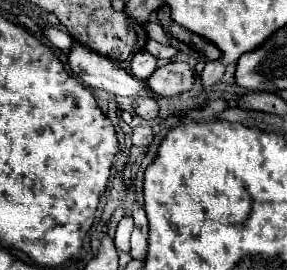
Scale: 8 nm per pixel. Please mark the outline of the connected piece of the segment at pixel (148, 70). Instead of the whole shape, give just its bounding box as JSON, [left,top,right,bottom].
[131,50,157,80]

